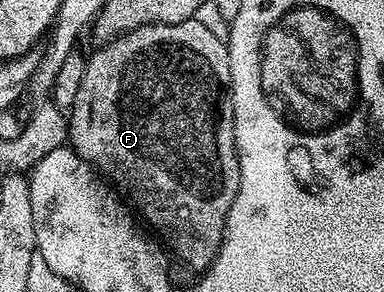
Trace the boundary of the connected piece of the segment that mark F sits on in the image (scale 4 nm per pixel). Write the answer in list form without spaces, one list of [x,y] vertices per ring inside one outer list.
[[[194,17],[172,26],[142,26],[95,49],[99,50],[86,59],[85,76],[69,111],[71,149],[131,197],[130,205],[143,213],[154,233],[175,249],[189,269],[207,270],[223,243],[229,208],[239,187],[226,41],[213,36]]]

